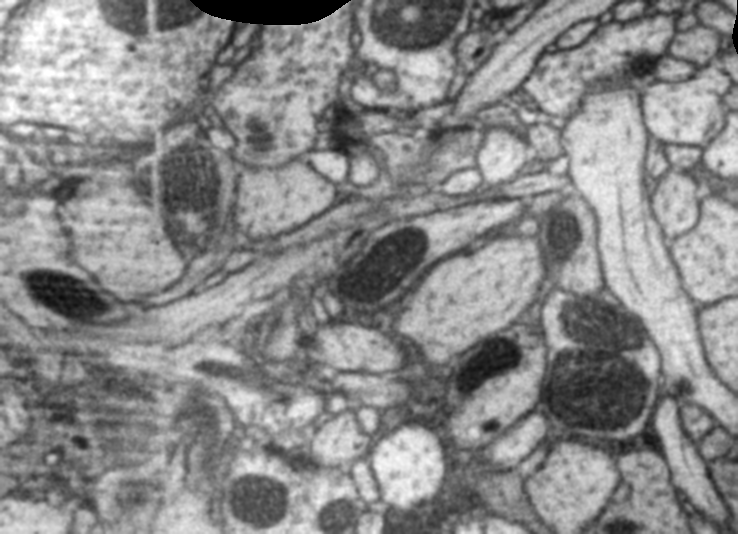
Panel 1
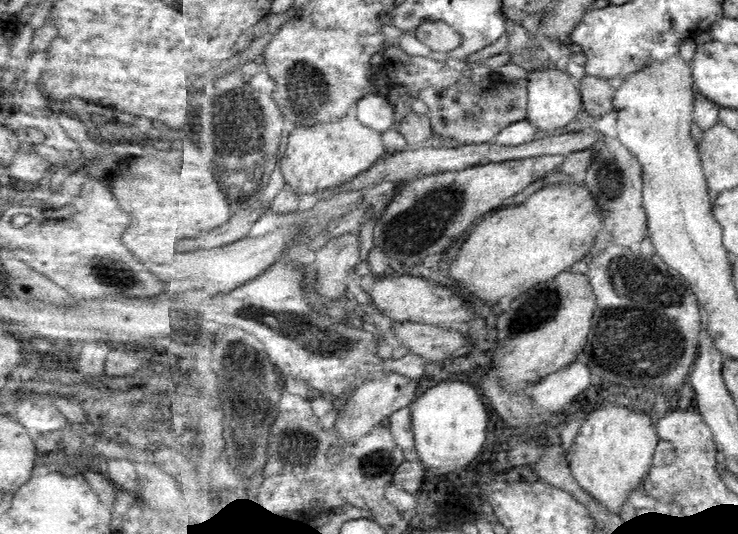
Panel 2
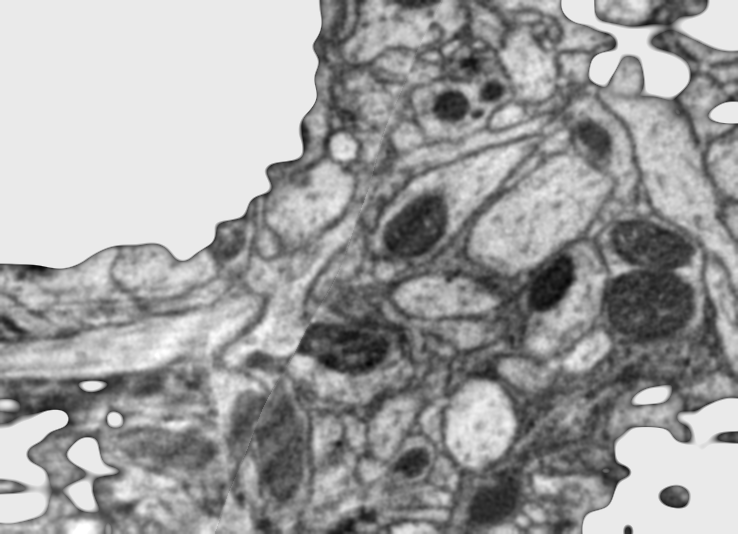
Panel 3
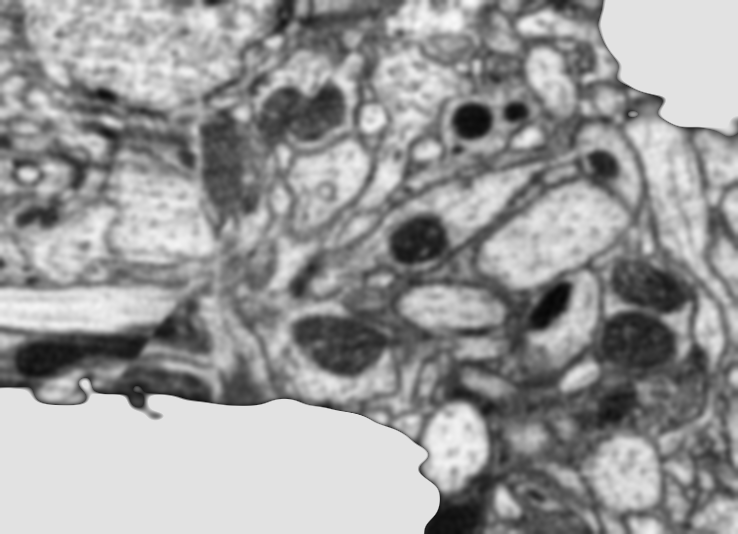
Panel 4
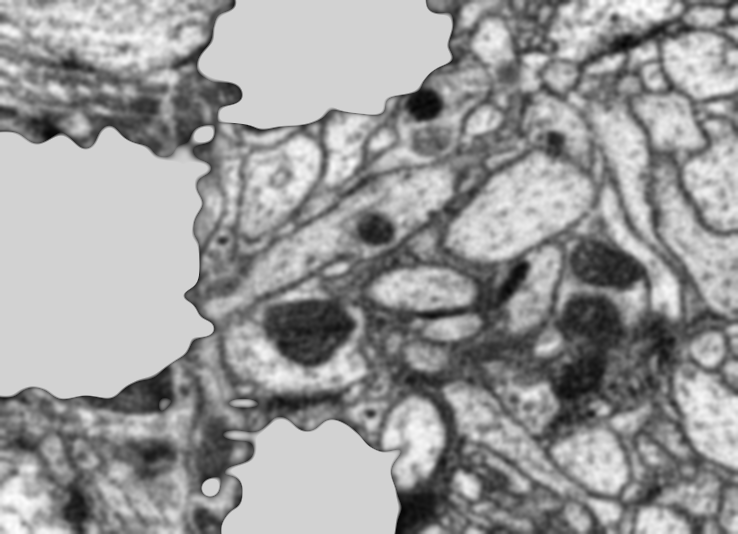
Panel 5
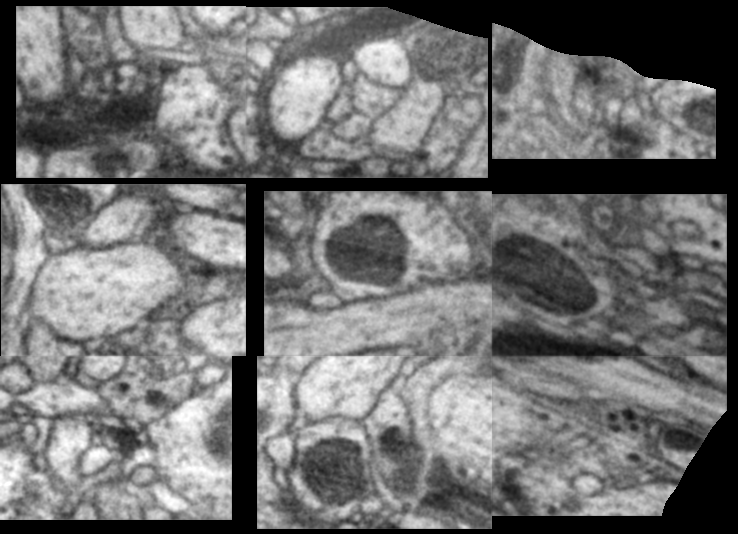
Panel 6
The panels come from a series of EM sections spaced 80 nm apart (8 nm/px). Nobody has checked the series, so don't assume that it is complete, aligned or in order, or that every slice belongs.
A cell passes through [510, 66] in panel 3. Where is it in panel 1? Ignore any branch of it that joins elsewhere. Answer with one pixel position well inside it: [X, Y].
[506, 153]

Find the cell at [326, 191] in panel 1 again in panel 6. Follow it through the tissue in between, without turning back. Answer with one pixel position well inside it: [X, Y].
[346, 379]

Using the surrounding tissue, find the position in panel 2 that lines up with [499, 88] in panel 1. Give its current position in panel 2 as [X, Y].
[552, 43]

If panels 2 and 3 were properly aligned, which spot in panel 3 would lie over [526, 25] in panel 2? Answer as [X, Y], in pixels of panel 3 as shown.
[498, 10]

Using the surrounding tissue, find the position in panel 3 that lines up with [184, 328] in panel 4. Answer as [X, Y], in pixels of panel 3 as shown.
[183, 380]

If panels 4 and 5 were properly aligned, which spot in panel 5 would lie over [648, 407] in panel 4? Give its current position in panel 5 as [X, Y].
[610, 386]

